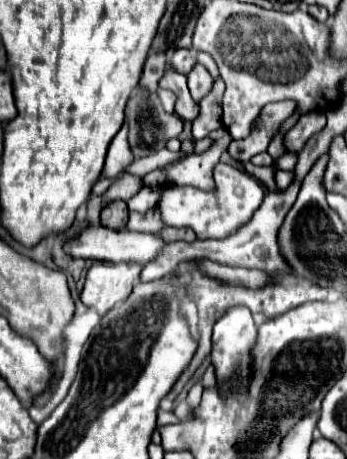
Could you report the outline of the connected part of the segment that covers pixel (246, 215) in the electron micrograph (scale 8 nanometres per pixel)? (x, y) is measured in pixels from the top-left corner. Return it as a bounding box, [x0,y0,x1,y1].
[156,162,264,240]

